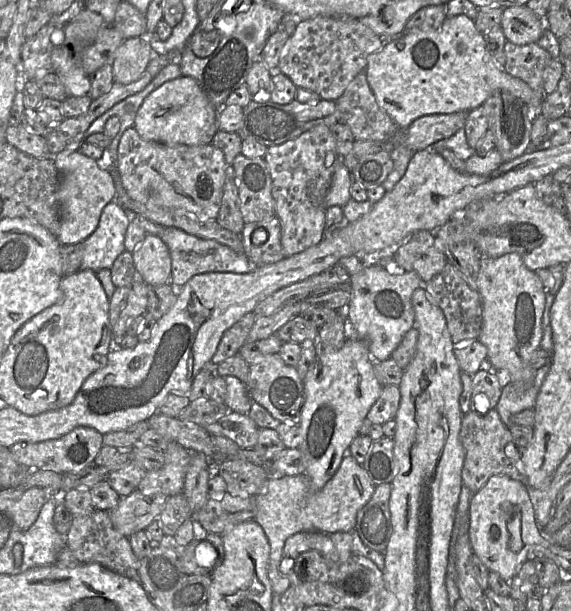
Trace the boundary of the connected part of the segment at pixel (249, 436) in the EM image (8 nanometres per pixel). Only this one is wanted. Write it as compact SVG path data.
M228 411L203 427L211 435L223 435L230 438L242 449L254 447L258 440L259 427L248 414Z

